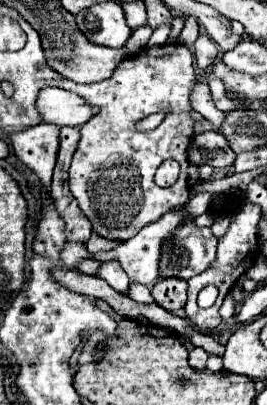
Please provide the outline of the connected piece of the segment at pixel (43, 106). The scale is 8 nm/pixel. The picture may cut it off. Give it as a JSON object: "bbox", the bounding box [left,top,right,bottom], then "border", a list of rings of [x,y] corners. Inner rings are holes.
{"bbox":[37,86,97,128],"border":[[[45,86],[45,90],[41,90],[37,96],[37,112],[41,114],[43,122],[59,128],[81,126],[93,114],[97,114],[97,110],[87,106],[77,94],[55,86]]]}

